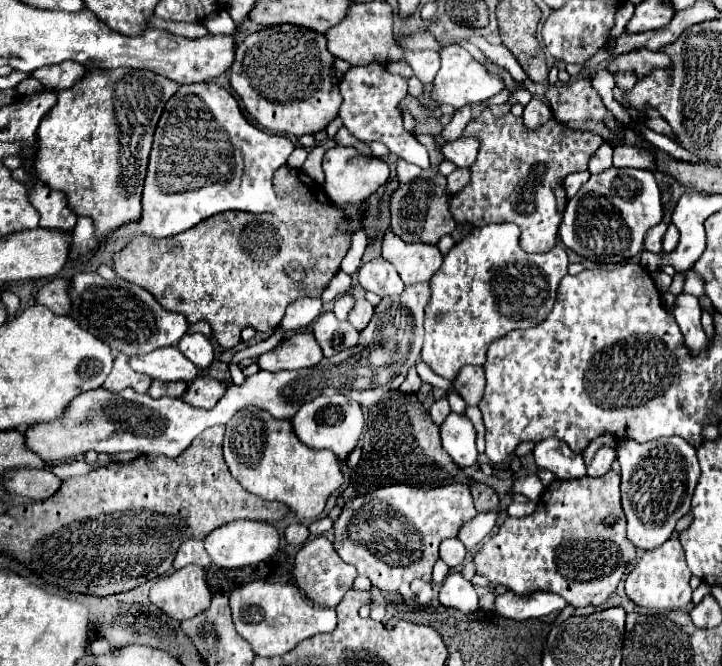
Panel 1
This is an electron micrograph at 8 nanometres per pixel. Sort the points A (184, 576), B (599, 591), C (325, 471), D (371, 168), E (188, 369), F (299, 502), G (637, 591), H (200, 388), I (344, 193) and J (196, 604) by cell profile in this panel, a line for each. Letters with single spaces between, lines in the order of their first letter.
A J
B
C F
D I
E
G
H

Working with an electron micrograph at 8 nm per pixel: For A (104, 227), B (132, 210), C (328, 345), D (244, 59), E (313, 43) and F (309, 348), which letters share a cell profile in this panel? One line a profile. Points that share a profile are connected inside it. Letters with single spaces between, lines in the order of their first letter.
A B
C
D E
F

